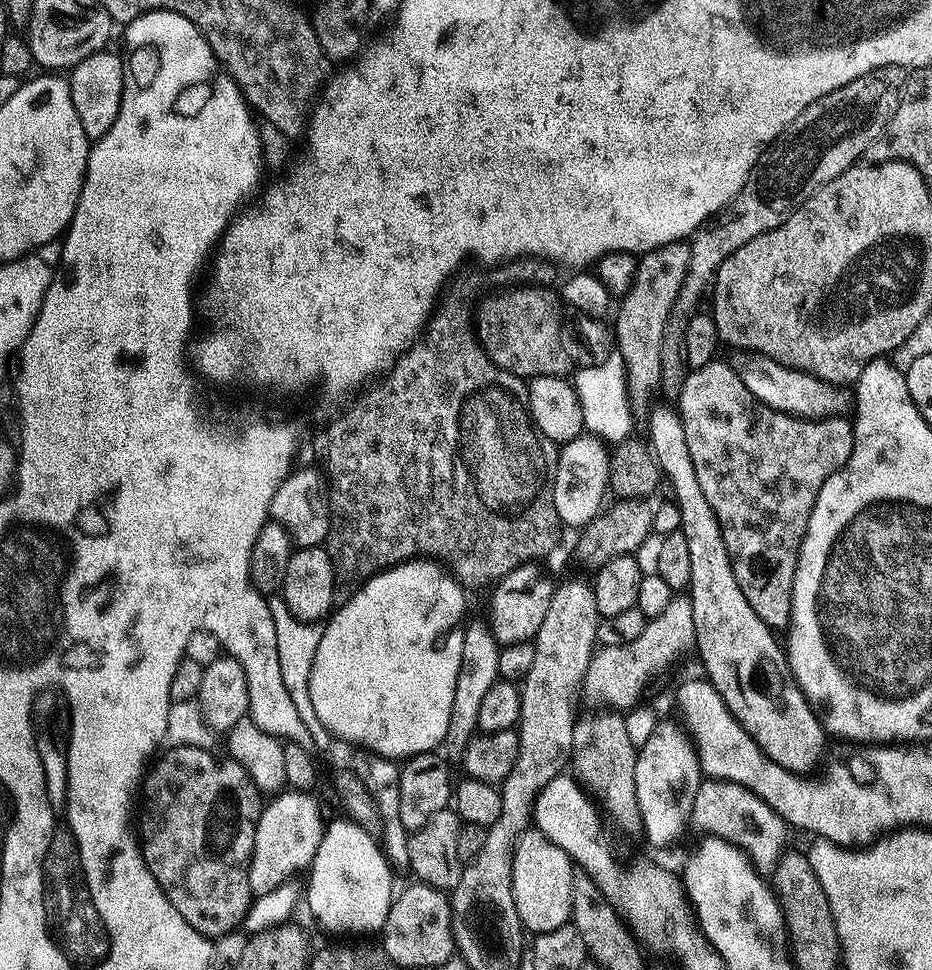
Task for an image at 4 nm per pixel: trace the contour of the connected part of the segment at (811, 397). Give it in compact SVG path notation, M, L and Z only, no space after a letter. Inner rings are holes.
M737 356L740 357L734 360L734 367L742 382L746 382L746 390L750 390L750 394L754 394L763 404L774 410L801 418L827 418L847 413L848 404L850 408L850 392L847 387L787 368L765 356Z

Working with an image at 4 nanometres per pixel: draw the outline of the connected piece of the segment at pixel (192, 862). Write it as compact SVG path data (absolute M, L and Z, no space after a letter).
M186 746L185 748L169 747L167 751L168 753L166 753L156 765L153 763L151 767L147 769L146 775L142 781L144 813L142 813L141 816L139 813L138 816L138 839L144 854L144 861L150 870L150 874L154 874L158 886L166 894L166 898L170 898L174 910L178 910L178 914L182 914L182 918L186 918L186 922L190 922L190 926L194 926L194 930L198 930L203 936L209 938L225 936L228 932L237 931L237 929L244 924L244 915L247 914L248 908L252 905L254 899L252 887L248 881L248 867L252 861L254 834L256 833L260 809L262 807L262 793L257 790L254 786L254 782L250 778L250 774L246 774L246 770L237 760L231 758L219 760L214 754L215 751L207 748L195 748L194 746Z

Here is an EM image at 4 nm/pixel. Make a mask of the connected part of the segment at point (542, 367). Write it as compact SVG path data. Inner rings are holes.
M514 287L504 290L499 295L492 294L488 301L477 311L474 316L475 334L481 346L491 360L500 368L513 372L521 378L533 376L563 376L567 377L573 371L572 356L564 345L564 312L562 300L556 296L551 287Z

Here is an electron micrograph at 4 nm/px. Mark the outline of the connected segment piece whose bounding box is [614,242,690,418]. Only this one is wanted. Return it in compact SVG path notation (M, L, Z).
M677 242L663 244L661 248L653 248L652 251L643 253L639 257L634 282L630 290L619 301L616 312L616 324L614 323L614 344L621 358L624 359L625 382L628 390L628 402L632 409L633 417L642 418L649 415L653 407L652 388L660 388L660 375L662 374L662 334L664 323L670 314L670 306L674 306L674 298L678 290L682 288L682 282L686 278L686 270L690 262L690 248L687 243Z

